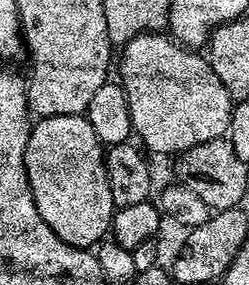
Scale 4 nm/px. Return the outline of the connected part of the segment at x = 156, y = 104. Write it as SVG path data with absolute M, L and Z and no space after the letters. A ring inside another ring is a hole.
M148 33L132 39L122 51L123 56L117 59L117 79L129 101L131 130L151 155L178 157L197 145L228 134L231 94L198 50L188 49L166 34Z

